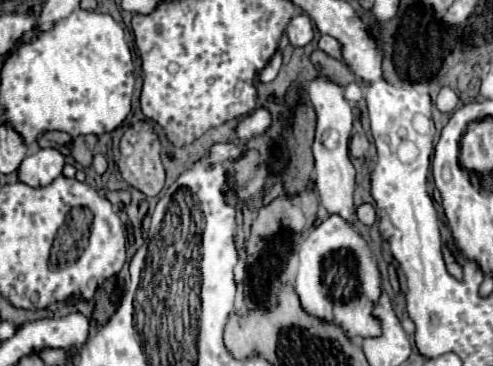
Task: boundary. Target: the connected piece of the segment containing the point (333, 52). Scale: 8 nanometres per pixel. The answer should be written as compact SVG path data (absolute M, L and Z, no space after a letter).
M322 35L320 41L318 41L318 47L320 47L324 53L328 53L330 57L342 61L342 45L340 45L334 37L330 37L330 35Z

